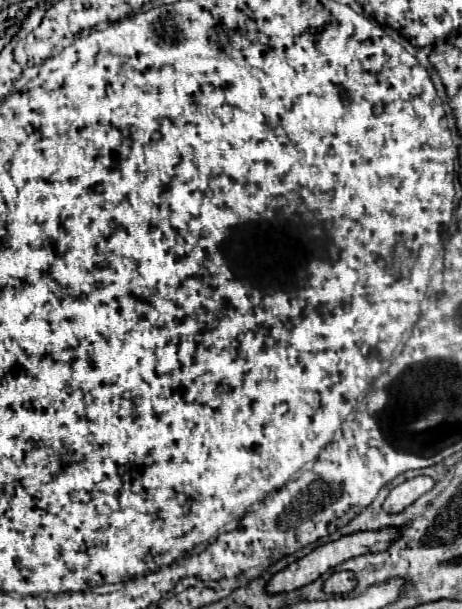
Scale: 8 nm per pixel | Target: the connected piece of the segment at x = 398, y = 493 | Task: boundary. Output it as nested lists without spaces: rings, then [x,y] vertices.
[[[413,477],[413,479],[409,479],[409,481],[391,489],[389,497],[383,503],[383,509],[389,511],[389,513],[399,513],[407,505],[411,505],[417,497],[431,491],[433,485],[435,485],[435,481],[431,477]]]

